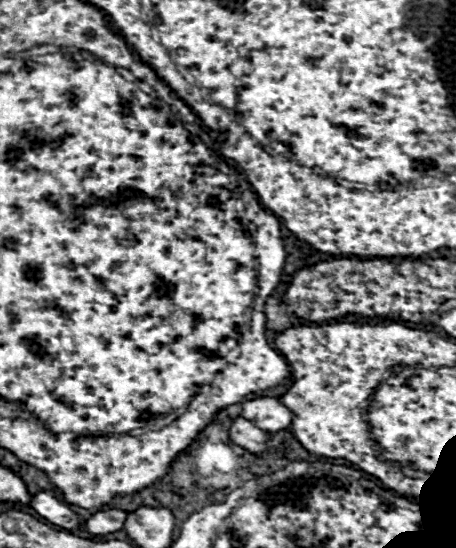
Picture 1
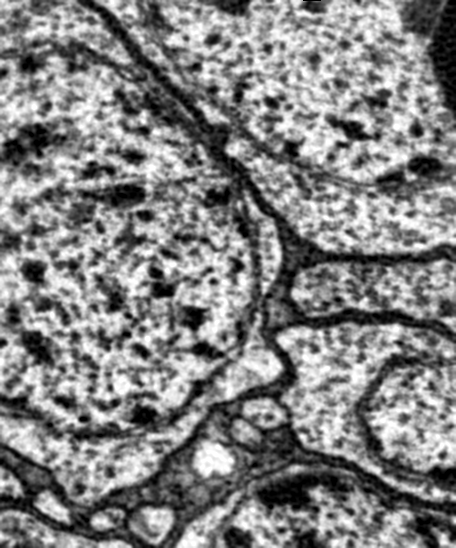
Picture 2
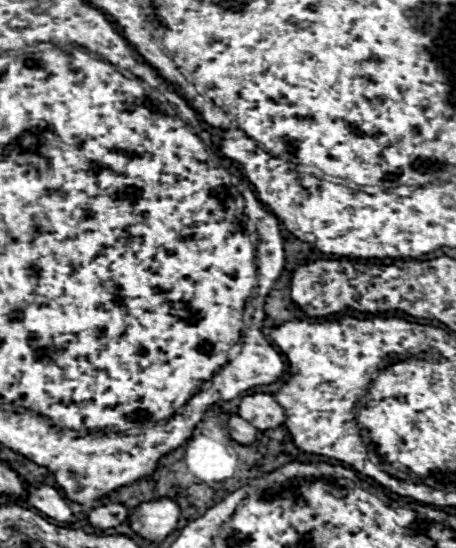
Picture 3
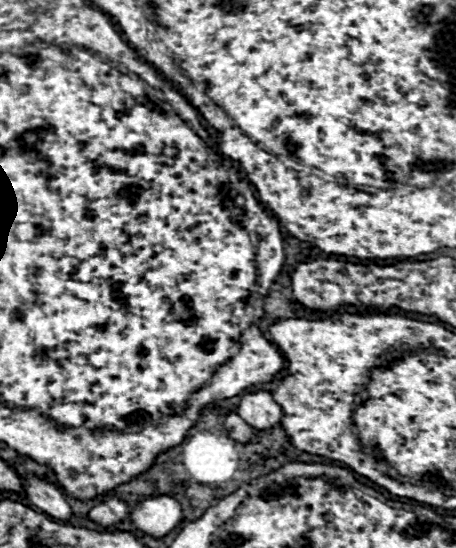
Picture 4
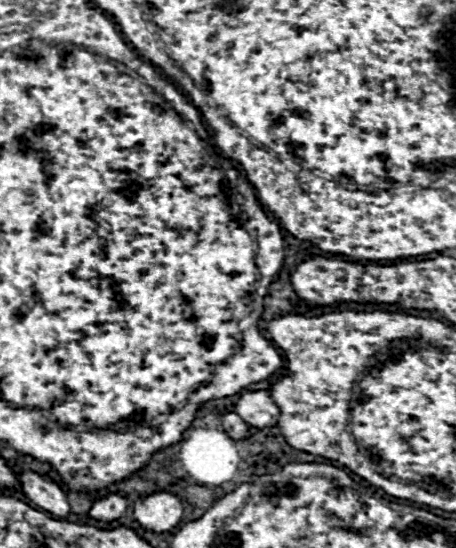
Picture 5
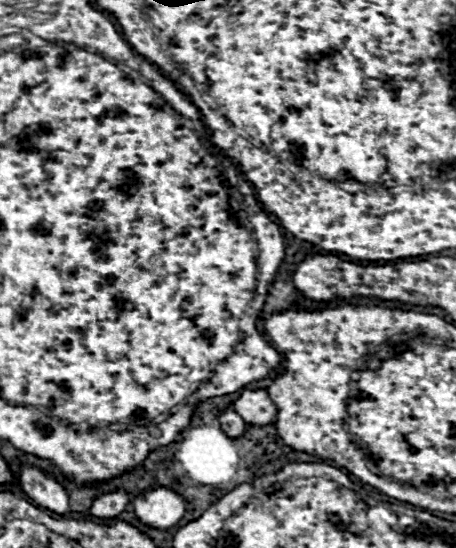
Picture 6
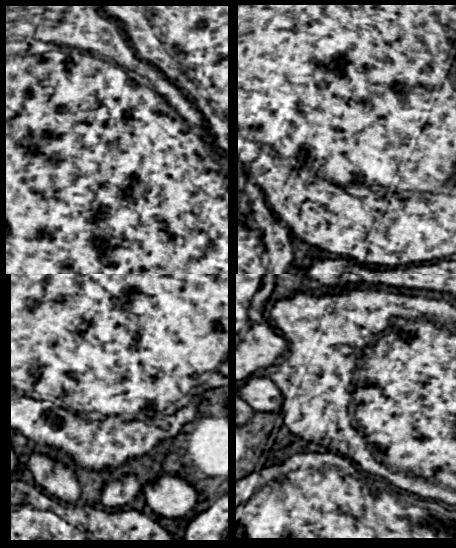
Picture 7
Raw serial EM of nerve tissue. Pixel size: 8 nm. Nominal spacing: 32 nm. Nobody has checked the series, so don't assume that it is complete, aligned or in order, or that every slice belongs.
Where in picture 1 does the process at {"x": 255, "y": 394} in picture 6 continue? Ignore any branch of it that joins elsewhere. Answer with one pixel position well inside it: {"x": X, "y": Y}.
{"x": 270, "y": 415}

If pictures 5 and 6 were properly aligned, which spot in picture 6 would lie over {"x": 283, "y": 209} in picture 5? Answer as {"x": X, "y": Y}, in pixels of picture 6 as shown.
{"x": 283, "y": 209}

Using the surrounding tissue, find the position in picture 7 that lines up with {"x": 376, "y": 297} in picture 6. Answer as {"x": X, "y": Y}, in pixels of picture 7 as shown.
{"x": 384, "y": 286}

